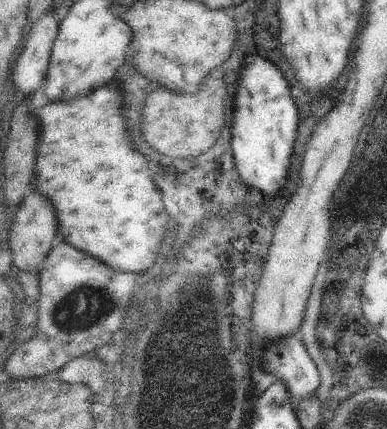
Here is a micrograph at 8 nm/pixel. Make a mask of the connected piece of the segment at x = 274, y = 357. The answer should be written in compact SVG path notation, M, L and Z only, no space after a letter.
M297 335L271 345L263 355L262 369L285 382L295 401L313 397L321 387L321 371Z

